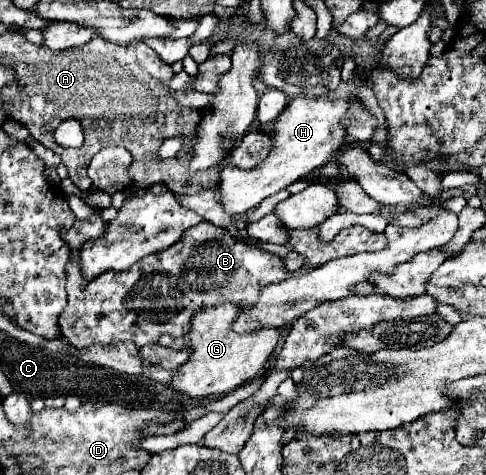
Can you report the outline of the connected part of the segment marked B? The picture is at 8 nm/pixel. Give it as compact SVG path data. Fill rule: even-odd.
M93 207L93 209L95 211L91 217L83 219L83 221L77 219L71 227L61 229L61 235L71 249L71 255L69 255L69 263L65 267L69 297L67 297L67 307L59 319L59 327L63 331L63 335L67 337L67 341L75 347L115 345L115 343L125 343L125 341L133 341L133 343L137 343L137 347L143 347L147 343L157 343L161 335L185 337L191 329L193 315L199 313L201 309L217 307L223 303L237 303L237 305L249 307L257 301L257 297L261 295L261 291L265 287L293 277L293 273L287 269L285 261L279 259L277 255L267 253L251 243L245 243L239 237L233 237L225 227L203 221L203 223L191 227L189 231L185 231L185 235L175 245L165 249L165 253L149 255L149 257L137 261L127 271L105 271L105 273L97 275L95 279L85 281L81 277L81 269L79 269L79 253L87 241L101 237L107 229L107 221L101 217L101 209L99 207Z

